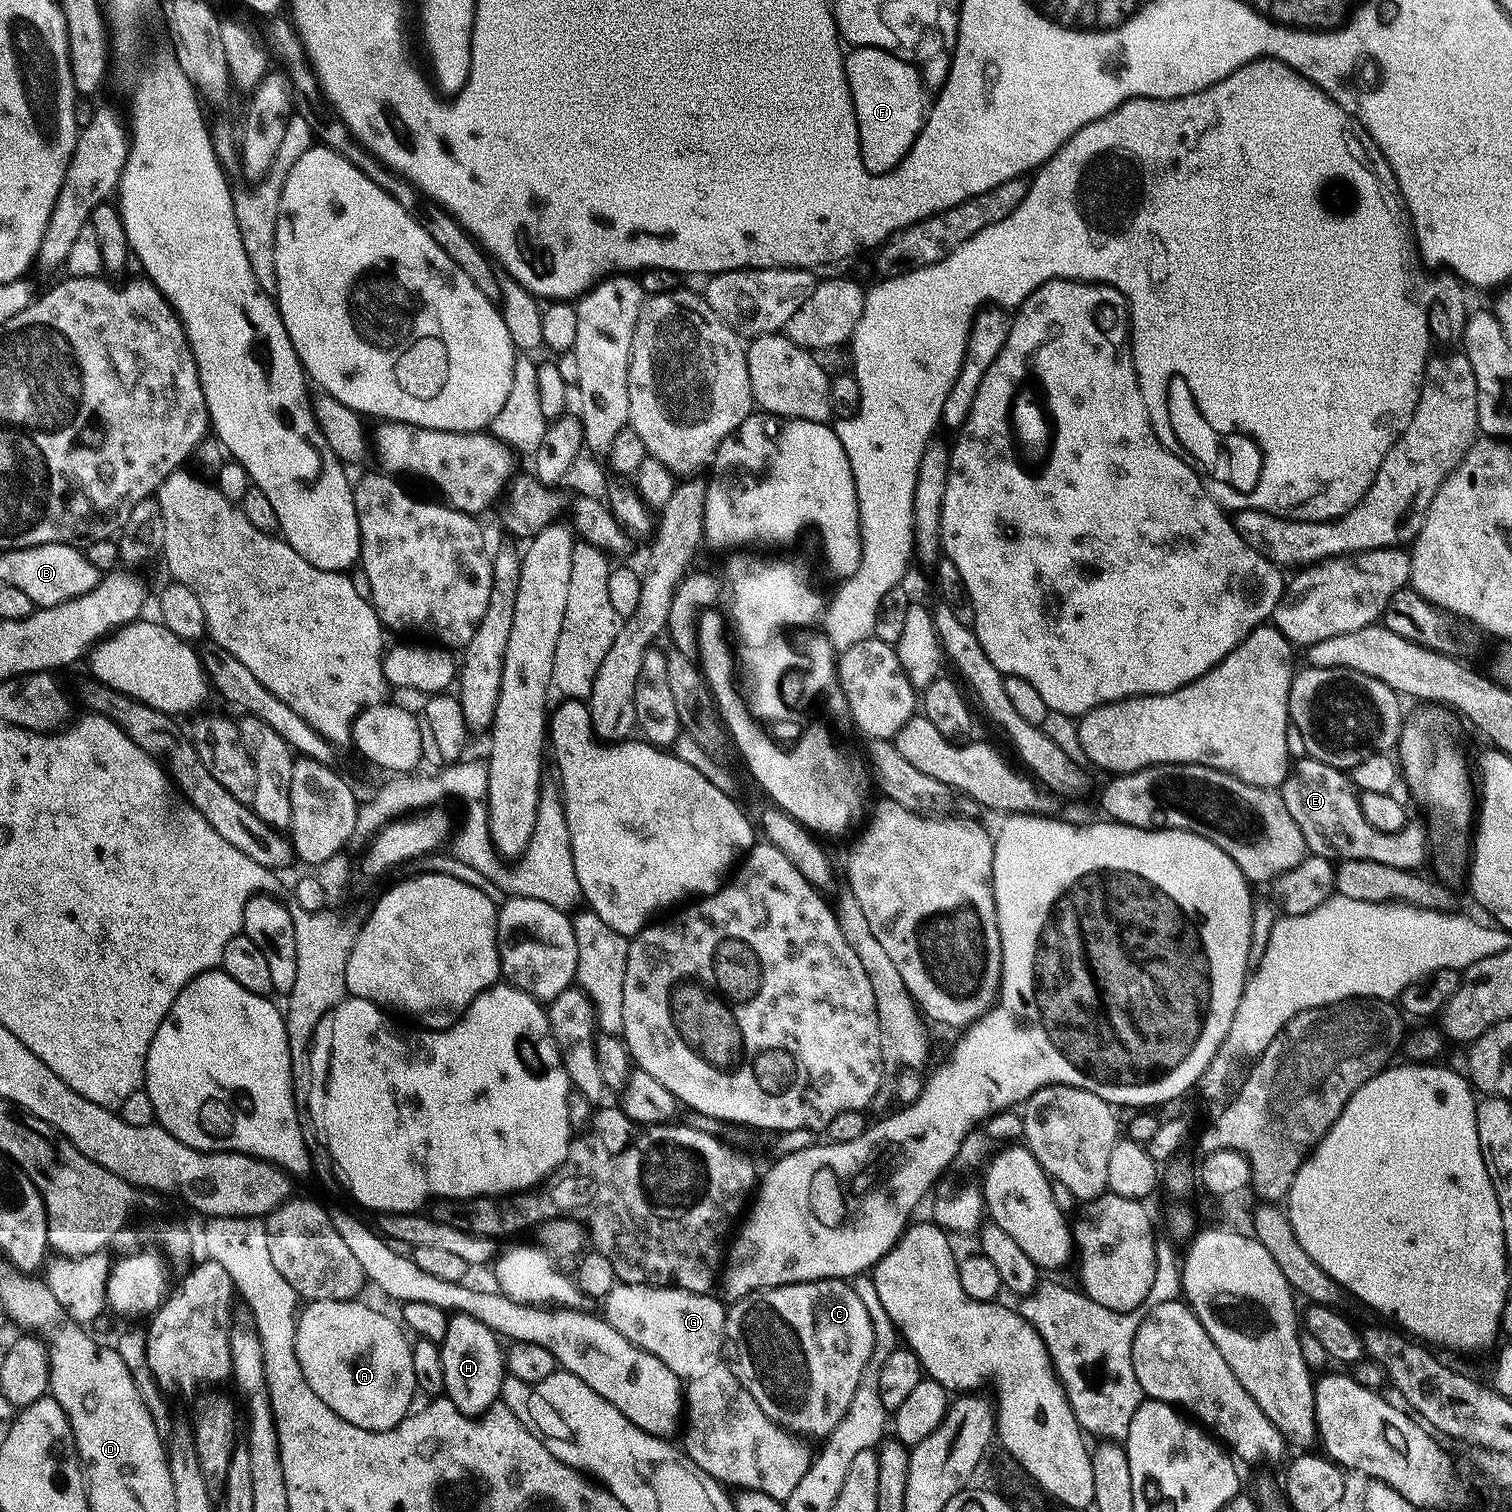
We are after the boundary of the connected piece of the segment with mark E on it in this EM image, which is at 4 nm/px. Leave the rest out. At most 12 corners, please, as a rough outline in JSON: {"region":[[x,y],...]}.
{"region":[[1303,759],[1279,793],[1311,855],[1423,869],[1430,836],[1370,826],[1351,775]]}

